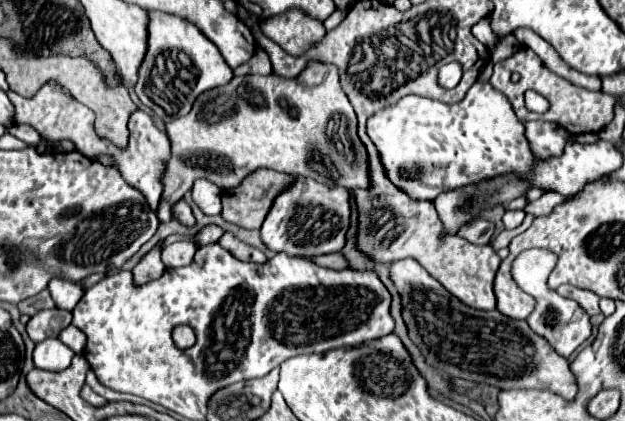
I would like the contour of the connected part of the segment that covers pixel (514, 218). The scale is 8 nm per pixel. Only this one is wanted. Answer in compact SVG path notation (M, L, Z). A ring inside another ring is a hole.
M506 211L504 217L502 217L506 229L514 229L514 227L518 227L518 225L522 223L522 219L524 219L524 211Z

